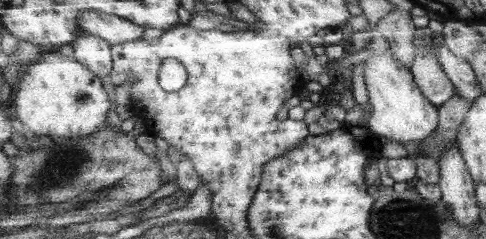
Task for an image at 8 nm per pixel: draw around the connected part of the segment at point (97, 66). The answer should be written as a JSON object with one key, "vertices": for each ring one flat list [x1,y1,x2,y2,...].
{"vertices":[[81,33,71,43,74,58,86,65,97,77,110,76,113,69,112,45,94,34]]}

